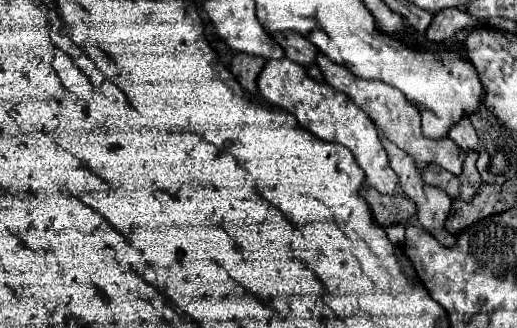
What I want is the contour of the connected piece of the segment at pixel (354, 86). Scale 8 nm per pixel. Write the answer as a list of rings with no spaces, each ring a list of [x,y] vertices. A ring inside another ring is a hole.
[[[317,54],[317,62],[319,70],[323,72],[323,78],[327,84],[331,84],[335,90],[347,94],[361,110],[365,110],[373,122],[377,124],[377,128],[391,140],[395,142],[401,150],[405,150],[409,156],[413,156],[417,162],[435,162],[435,164],[441,164],[445,170],[449,170],[451,174],[461,174],[461,166],[463,166],[463,158],[465,158],[465,152],[449,138],[425,138],[421,134],[421,114],[419,110],[407,102],[405,94],[399,92],[397,88],[389,86],[389,84],[383,84],[383,82],[377,82],[377,80],[363,80],[363,78],[357,78],[355,74],[351,74],[345,66],[339,66],[335,62],[331,62],[329,58],[325,58],[323,54]]]

